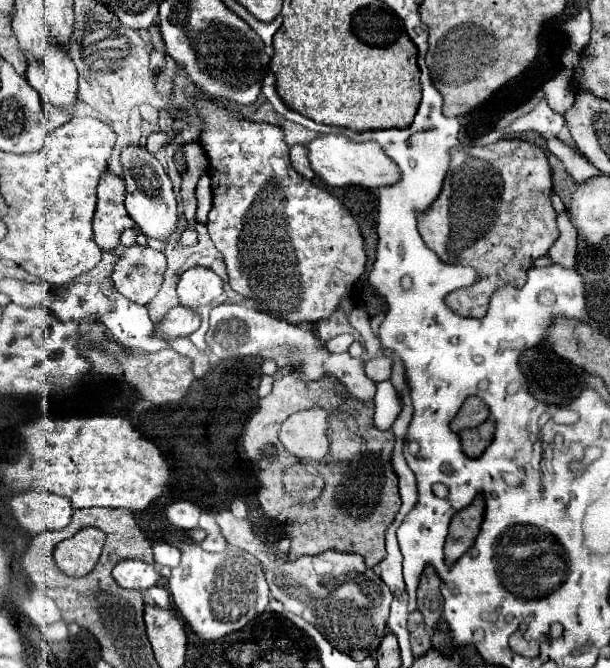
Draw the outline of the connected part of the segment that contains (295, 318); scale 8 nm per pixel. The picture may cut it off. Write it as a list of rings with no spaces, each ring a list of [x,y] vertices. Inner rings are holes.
[[[196,100],[194,104],[206,122],[200,142],[206,148],[212,170],[214,204],[206,226],[214,246],[224,256],[232,290],[258,304],[268,302],[268,314],[288,320],[290,324],[328,318],[366,270],[364,240],[356,220],[330,192],[300,178],[300,174],[292,170],[292,164],[288,162],[288,146],[280,128],[240,120],[210,100]]]

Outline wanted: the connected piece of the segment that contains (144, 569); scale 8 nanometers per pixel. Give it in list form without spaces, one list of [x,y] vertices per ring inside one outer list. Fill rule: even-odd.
[[[120,560],[114,566],[112,576],[122,588],[132,588],[132,590],[148,590],[160,580],[156,564],[146,564],[140,560]]]

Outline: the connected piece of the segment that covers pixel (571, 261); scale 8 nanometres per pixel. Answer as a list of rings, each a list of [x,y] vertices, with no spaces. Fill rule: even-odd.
[[[568,212],[558,214],[558,230],[560,236],[558,240],[552,244],[552,248],[548,250],[548,256],[552,262],[564,266],[564,268],[574,268],[576,264],[576,228],[572,226]]]

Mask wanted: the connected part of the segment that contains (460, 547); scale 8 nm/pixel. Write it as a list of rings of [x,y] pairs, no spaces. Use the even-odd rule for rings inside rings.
[[[476,498],[468,508],[456,512],[452,516],[448,536],[446,536],[446,546],[444,546],[444,560],[448,566],[452,566],[462,554],[466,554],[474,538],[478,536],[480,524],[484,518],[484,498]]]

